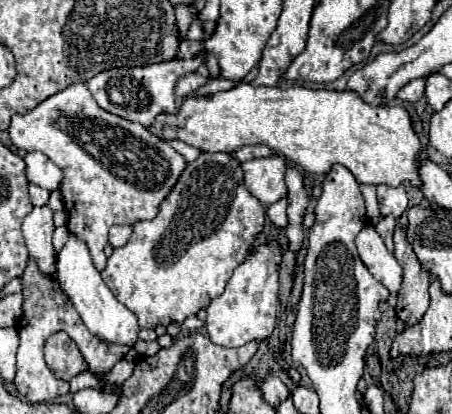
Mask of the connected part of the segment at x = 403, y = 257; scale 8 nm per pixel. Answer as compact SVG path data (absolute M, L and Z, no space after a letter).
M405 229L395 231L393 243L393 255L403 267L403 285L399 289L399 303L395 311L405 325L415 325L423 319L429 307L429 273L421 269L417 255L413 255L413 249L405 239Z

